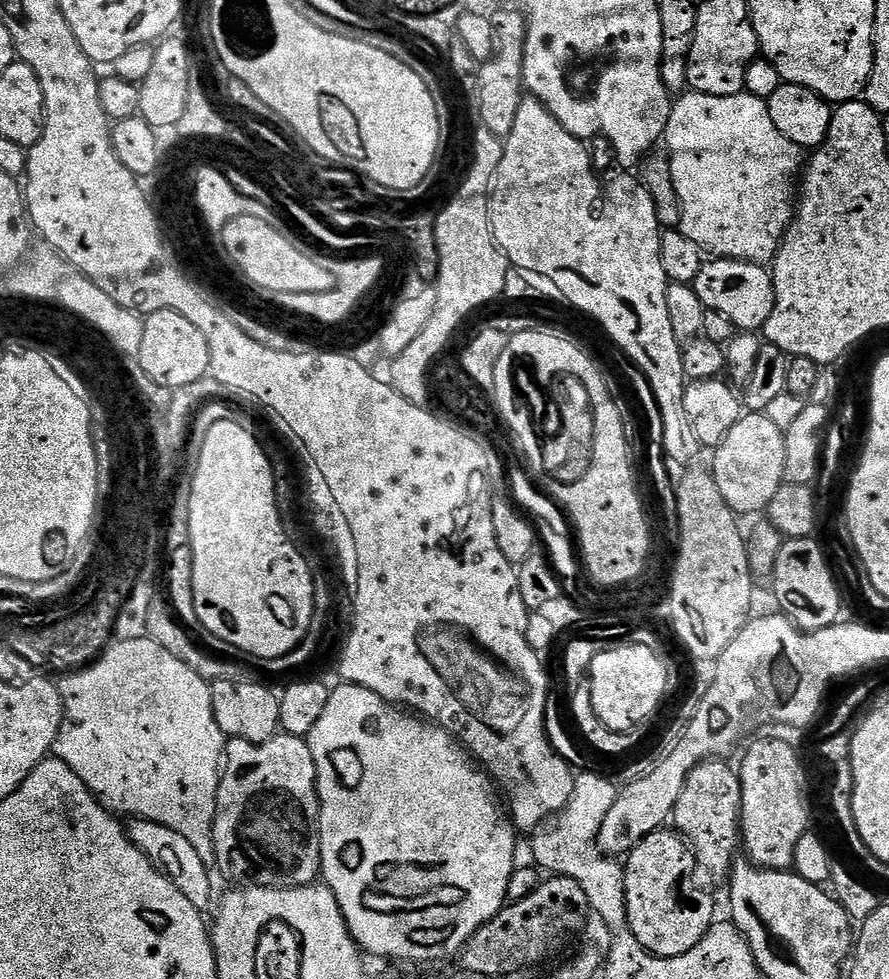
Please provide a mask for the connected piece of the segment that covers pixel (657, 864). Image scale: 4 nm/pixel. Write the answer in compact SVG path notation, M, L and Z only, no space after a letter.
M672 830L651 832L645 840L638 842L638 846L634 846L628 853L623 870L623 907L628 910L628 925L634 938L638 938L640 945L650 954L662 958L674 958L678 954L686 954L686 950L694 950L694 946L702 942L702 938L712 929L717 919L716 904L712 901L710 893L703 892L692 881L692 875L698 872L698 861L684 837Z

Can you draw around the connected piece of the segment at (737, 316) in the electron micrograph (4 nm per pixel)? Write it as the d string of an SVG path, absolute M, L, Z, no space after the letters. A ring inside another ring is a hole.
M709 259L701 266L694 283L698 298L702 298L709 313L721 316L741 332L759 333L764 323L774 314L774 282L772 273L763 264L751 264L745 260Z

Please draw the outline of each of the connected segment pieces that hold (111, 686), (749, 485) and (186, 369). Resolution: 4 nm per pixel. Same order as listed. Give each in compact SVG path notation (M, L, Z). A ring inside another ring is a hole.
M147 638L134 642L116 640L115 643L104 649L102 655L95 662L65 675L61 680L64 681L59 681L58 687L60 700L64 704L64 717L56 735L54 755L62 762L66 762L66 766L70 766L70 770L74 770L74 774L78 774L78 778L82 778L82 782L86 782L88 791L109 812L133 820L158 822L158 826L166 826L170 830L175 830L177 834L182 834L182 838L187 838L190 846L194 846L194 850L198 850L198 854L203 860L215 861L216 855L212 849L212 823L216 817L216 799L224 762L226 737L214 718L212 684L202 679L194 670L190 670L190 666L186 666L186 662L174 658L174 654L170 654L170 650L162 650L162 646L158 646L158 642Z
M748 412L741 415L734 426L730 426L730 434L722 443L716 445L710 471L718 482L718 490L722 490L722 498L737 514L743 512L760 512L767 509L768 504L778 494L781 484L785 483L784 467L786 466L785 431L774 426L770 418L762 412Z
M158 310L149 312L143 317L145 334L138 357L138 367L160 386L170 389L190 386L190 382L203 380L210 372L210 346L206 346L204 337L198 326L190 322L190 318L182 318L174 310Z

